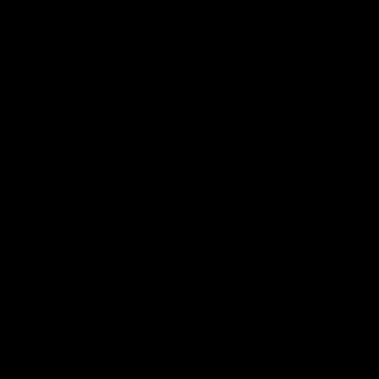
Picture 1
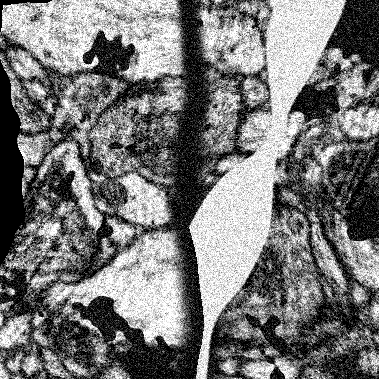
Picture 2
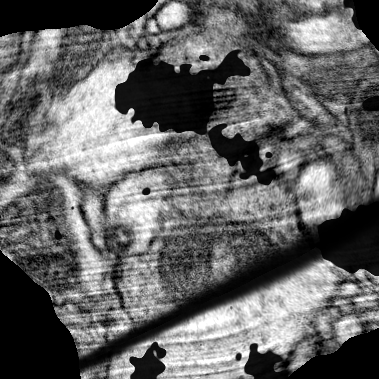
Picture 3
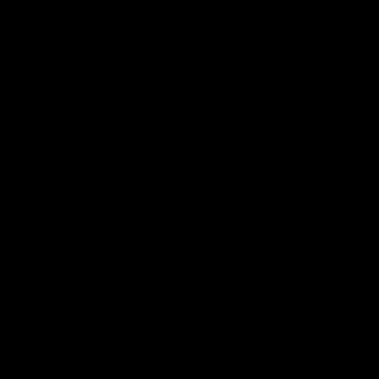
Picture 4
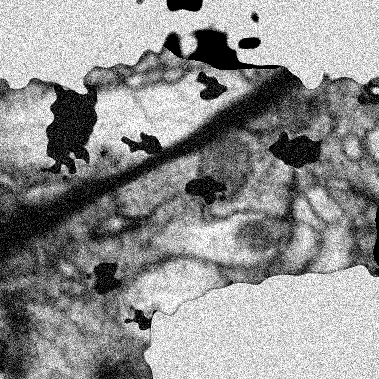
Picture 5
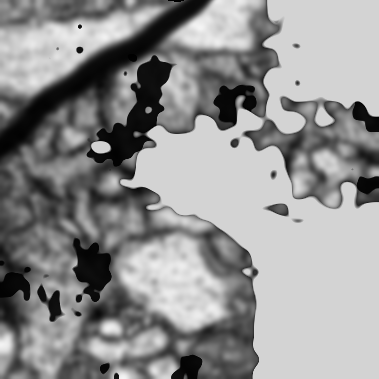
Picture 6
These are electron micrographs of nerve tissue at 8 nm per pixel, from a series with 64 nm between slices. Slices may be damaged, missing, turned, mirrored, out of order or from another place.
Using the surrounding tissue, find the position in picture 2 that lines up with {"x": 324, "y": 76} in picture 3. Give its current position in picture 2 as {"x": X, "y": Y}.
{"x": 354, "y": 260}

